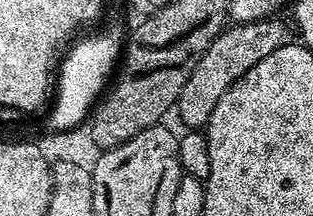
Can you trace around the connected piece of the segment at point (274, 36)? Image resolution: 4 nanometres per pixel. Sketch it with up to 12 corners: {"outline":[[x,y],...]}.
{"outline":[[279,17],[224,26],[177,112],[206,128],[217,101],[261,57],[293,41]]}

